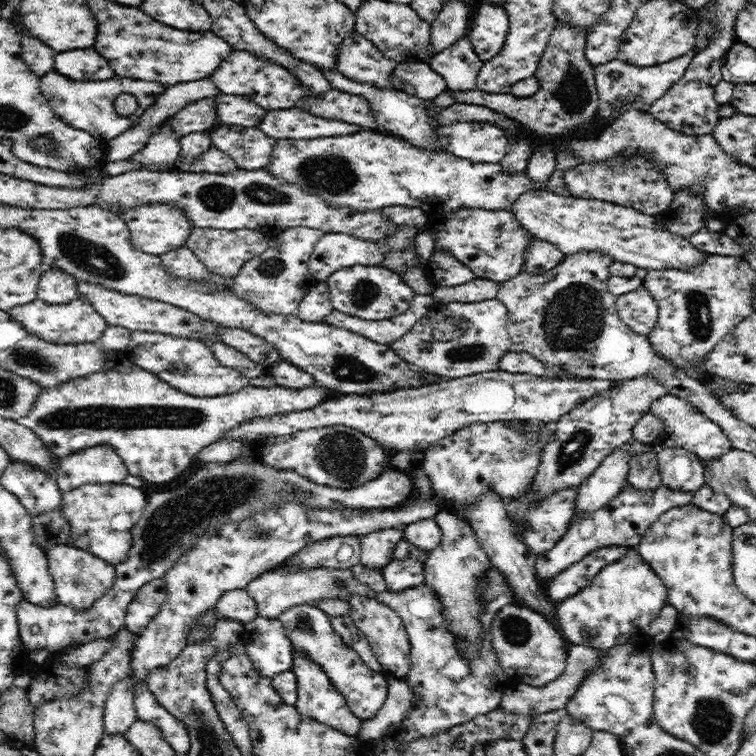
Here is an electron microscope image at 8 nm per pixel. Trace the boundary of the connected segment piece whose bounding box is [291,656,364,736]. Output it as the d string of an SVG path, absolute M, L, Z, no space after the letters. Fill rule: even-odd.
M295 656L291 671L295 672L298 678L298 701L295 706L302 715L307 715L310 719L344 732L348 736L358 736L364 722L354 716L343 695L331 684L318 664Z

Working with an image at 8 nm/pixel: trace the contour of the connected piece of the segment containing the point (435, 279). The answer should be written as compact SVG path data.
M435 246L430 256L425 271L433 286L458 286L476 278L474 272L446 246Z

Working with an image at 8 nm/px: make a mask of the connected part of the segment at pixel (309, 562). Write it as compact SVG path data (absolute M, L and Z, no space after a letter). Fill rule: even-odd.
M334 537L302 546L298 552L294 552L286 560L282 560L279 570L312 571L317 568L330 570L349 569L354 564L358 564L359 556L360 543L358 537ZM342 544L346 544L352 554L350 554L348 560L340 562L336 554L342 548Z

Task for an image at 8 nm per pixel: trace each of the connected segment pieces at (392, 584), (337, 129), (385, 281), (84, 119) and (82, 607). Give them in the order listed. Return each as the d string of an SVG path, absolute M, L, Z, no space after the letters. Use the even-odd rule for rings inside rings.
M416 561L389 562L381 568L388 593L408 591L423 584L422 563Z
M291 109L268 110L259 126L268 136L280 138L320 138L357 133L364 126L340 119L325 119Z
M354 264L336 270L327 279L333 308L366 320L382 320L402 314L417 292L403 278L380 265Z
M51 70L40 79L40 90L44 99L53 113L60 117L62 122L72 128L83 130L90 133L94 138L103 143L116 138L126 132L134 123L141 119L146 112L158 99L168 91L160 80L140 80L130 76L118 76L116 74L106 78L106 80L90 80L90 82L76 82L66 76ZM120 93L130 93L139 100L138 110L132 116L120 116L114 112L114 100Z
M69 544L50 549L46 556L59 602L74 611L85 613L92 611L96 607L97 600L106 596L117 579L117 570L114 565Z

